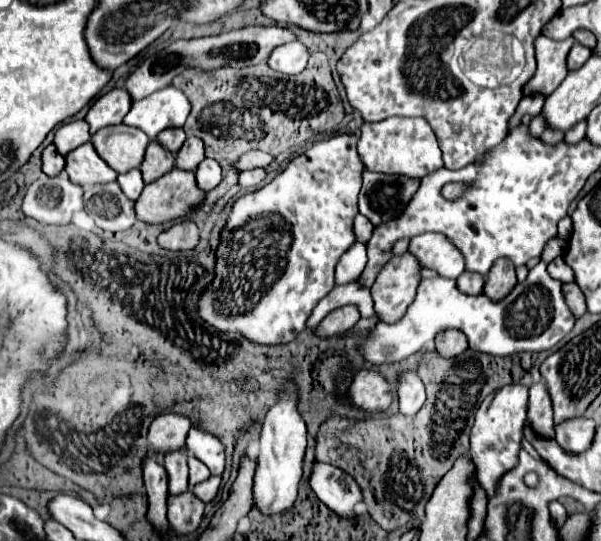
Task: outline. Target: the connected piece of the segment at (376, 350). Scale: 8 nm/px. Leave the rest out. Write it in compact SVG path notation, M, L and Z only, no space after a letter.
M540 261L538 265L534 265L526 277L524 283L518 283L512 293L508 297L504 297L498 303L488 301L488 297L480 295L480 297L472 297L466 293L460 293L456 287L454 279L444 279L444 277L432 277L432 279L422 279L418 285L418 293L412 301L412 305L408 307L408 313L396 323L396 325L384 325L378 323L374 327L372 337L366 337L360 351L364 355L366 361L370 363L394 363L394 361L402 361L414 353L418 353L424 345L432 343L436 333L442 333L446 329L460 329L470 343L472 351L480 351L480 353L488 353L488 355L496 355L496 357L508 357L514 353L522 353L522 351L546 351L552 349L566 333L572 331L574 327L574 317L564 301L564 295L560 291L560 281L548 277L546 273L546 263Z

